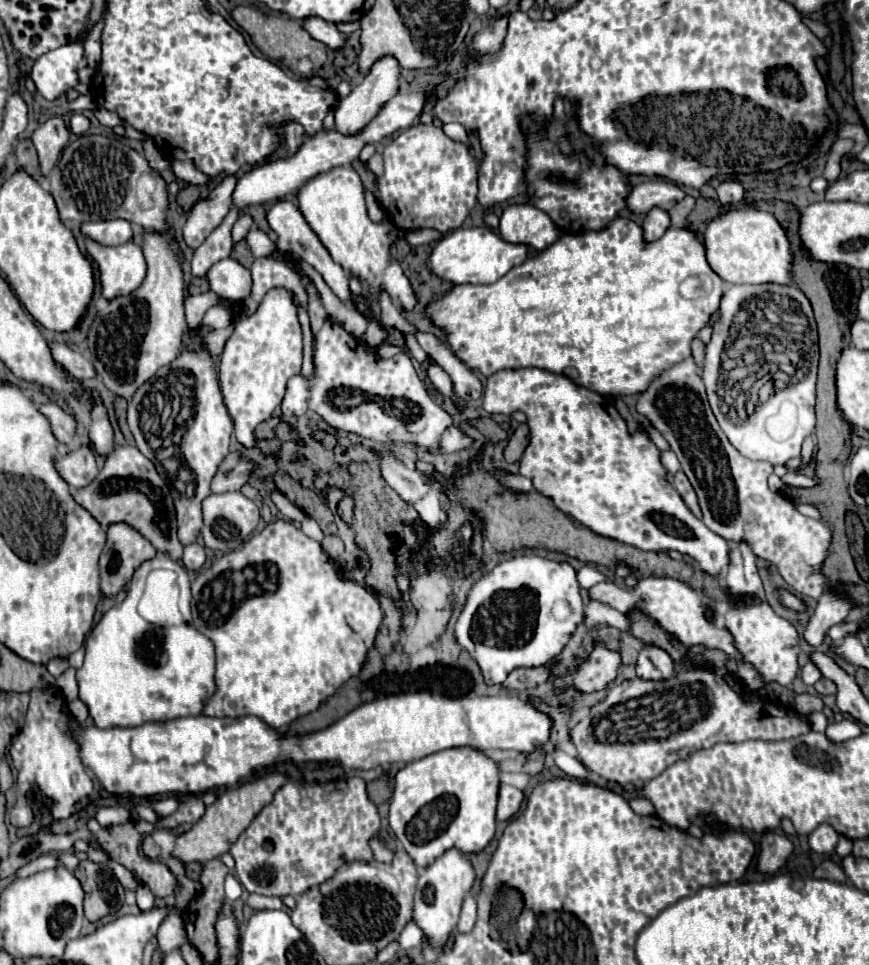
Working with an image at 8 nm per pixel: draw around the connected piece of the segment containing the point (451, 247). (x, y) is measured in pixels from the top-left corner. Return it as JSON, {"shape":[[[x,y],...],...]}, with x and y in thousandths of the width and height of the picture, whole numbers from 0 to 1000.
{"shape":[[[527,236],[509,245],[493,265],[499,286],[520,294],[564,294],[608,267],[608,255],[587,253],[564,236]]]}

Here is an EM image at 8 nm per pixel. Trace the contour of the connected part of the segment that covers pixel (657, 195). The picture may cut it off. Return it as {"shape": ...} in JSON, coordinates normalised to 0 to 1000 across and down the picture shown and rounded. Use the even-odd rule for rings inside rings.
{"shape":[[[750,187],[727,195],[727,201],[723,203],[723,216],[732,222],[743,222],[750,213],[764,213],[764,218],[771,218],[787,205],[789,199],[780,191],[769,187]]]}

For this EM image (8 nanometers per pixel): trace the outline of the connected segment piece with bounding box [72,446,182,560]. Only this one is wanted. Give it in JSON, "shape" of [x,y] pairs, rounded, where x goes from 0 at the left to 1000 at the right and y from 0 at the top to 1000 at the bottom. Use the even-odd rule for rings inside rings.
{"shape":[[[154,462],[131,464],[115,491],[99,506],[83,506],[85,518],[99,526],[117,547],[127,543],[143,541],[159,549],[182,572],[191,572],[198,580],[207,580],[209,562],[205,558],[205,541],[203,541],[203,524],[196,514],[191,499],[180,489],[177,481]]]}

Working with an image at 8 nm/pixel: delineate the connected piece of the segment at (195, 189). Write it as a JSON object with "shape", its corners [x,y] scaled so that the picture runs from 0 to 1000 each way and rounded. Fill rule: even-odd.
{"shape":[[[214,193],[212,197],[207,197],[203,209],[209,213],[212,220],[219,220],[221,213],[228,209],[228,207],[235,207],[239,205],[239,193]]]}

